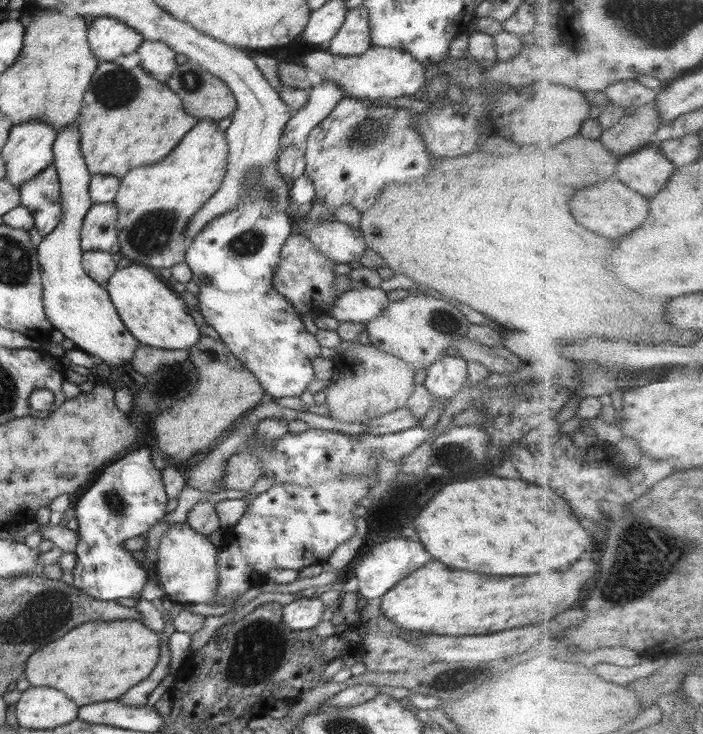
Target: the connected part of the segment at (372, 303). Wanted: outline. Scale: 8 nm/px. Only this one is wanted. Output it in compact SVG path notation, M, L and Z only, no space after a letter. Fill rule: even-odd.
M360 288L344 291L331 308L331 316L339 322L360 322L368 324L378 318L390 300L382 288Z

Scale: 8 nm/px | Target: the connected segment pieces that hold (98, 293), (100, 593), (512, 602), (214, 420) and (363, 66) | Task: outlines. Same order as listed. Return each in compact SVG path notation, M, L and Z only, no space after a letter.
M78 122L56 133L53 144L53 166L56 168L61 188L62 216L58 226L43 237L37 247L37 260L41 268L43 308L54 329L70 338L76 347L98 357L110 366L122 366L131 360L139 347L136 337L120 319L108 291L98 284L82 266L81 228L83 220L93 205L89 196L89 182L93 177L87 169L80 150Z
M140 446L130 451L121 460L106 466L98 480L90 486L74 508L76 520L78 521L78 535L80 542L74 551L76 554L76 565L73 569L74 585L83 590L92 598L105 601L116 601L118 598L140 598L142 587L148 581L147 571L138 562L132 552L126 551L122 543L128 539L144 536L154 524L160 523L166 514L166 503L169 498L166 494L160 470L156 470L153 464L151 448Z
M582 560L570 572L544 572L528 578L494 578L468 570L450 570L442 562L428 562L391 588L380 602L382 615L415 634L478 636L544 620L554 620L574 608L584 586L600 570L598 562Z
M203 335L189 349L189 359L198 370L198 384L196 384L196 388L190 390L191 394L187 398L179 400L173 408L157 414L158 417L154 420L156 440L152 440L152 447L156 446L156 449L158 448L160 452L163 452L168 460L172 460L172 463L182 468L194 464L199 457L212 450L234 428L235 423L243 413L254 410L266 399L264 387L260 385L256 375L250 372L244 363L230 352L224 342Z
M372 46L366 53L359 56L346 57L334 55L327 52L325 48L308 52L308 54L298 56L302 64L308 70L320 74L323 80L332 80L338 82L340 90L344 92L344 97L352 98L361 101L366 100L382 100L382 98L398 98L398 96L412 96L416 94L422 86L425 85L425 70L426 66L422 65L418 60L415 60L409 53L400 51L398 48L382 48L382 46Z

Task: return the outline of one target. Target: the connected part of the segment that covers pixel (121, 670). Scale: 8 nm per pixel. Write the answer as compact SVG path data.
M139 620L86 622L30 654L24 673L30 686L60 690L82 707L119 699L132 686L148 679L159 656L160 636Z

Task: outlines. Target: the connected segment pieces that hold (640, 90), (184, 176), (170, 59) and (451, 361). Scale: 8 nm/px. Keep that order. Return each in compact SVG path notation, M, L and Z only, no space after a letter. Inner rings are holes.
M637 79L620 80L608 86L605 90L611 104L630 108L631 106L642 106L648 102L656 103L659 93L653 88L648 88L637 81Z
M199 119L196 125L194 125L194 128L192 128L192 130L190 130L190 132L188 132L188 134L186 134L186 136L182 138L182 140L180 141L180 144L178 144L178 146L174 148L174 152L172 152L170 156L166 156L166 158L164 158L162 162L158 162L158 164L152 164L152 166L140 166L140 168L133 168L132 170L129 170L126 173L126 175L124 175L120 179L119 192L117 193L117 196L115 197L115 200L113 201L113 204L116 205L118 208L116 232L117 232L119 244L120 244L120 253L122 254L122 256L124 257L128 256L128 258L130 258L130 260L134 260L136 264L144 264L144 266L147 266L147 267L152 266L152 268L160 268L160 269L172 268L174 264L180 264L180 262L184 262L186 249L188 248L190 244L190 242L186 240L186 234L185 234L185 240L184 240L184 230L186 230L186 227L188 226L188 221L192 218L192 216L194 216L194 214L196 214L198 210L202 208L202 206L206 205L206 202L217 192L217 190L220 188L220 185L222 185L222 181L224 180L224 177L226 176L226 167L228 167L228 153L229 153L229 148L228 148L228 143L225 137L225 132L224 132L224 129L220 128L219 123L217 121L210 120L210 119Z
M145 40L135 54L140 57L139 67L152 74L172 74L176 68L175 51L162 42Z
M446 354L429 366L423 385L435 399L452 399L467 384L467 376L466 361Z

